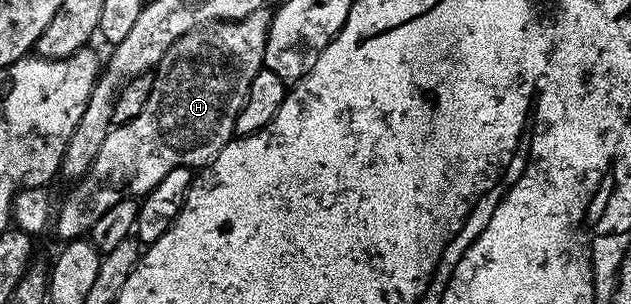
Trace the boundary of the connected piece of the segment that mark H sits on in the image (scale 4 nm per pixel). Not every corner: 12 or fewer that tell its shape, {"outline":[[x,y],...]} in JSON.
{"outline":[[208,25],[168,47],[148,103],[111,128],[54,229],[108,207],[236,136],[250,75]]}

